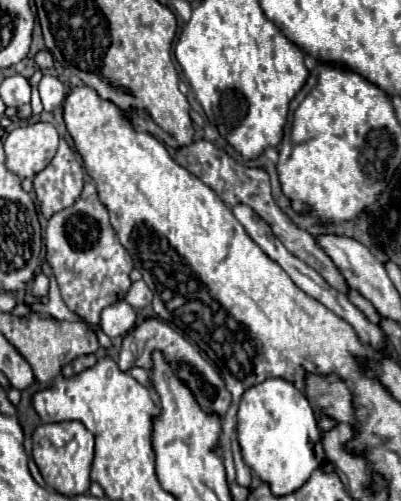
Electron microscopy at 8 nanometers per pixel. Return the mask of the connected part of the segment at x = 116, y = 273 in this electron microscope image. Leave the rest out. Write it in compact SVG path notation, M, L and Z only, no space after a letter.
M92 182L84 184L82 196L74 206L64 208L48 220L46 262L60 286L64 304L90 324L100 322L102 308L124 300L130 288L130 270L134 264L110 226L108 210L98 200L98 192Z

